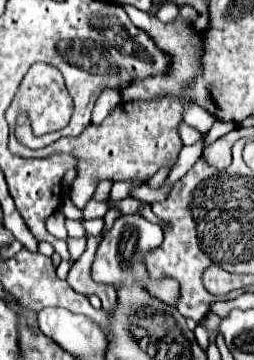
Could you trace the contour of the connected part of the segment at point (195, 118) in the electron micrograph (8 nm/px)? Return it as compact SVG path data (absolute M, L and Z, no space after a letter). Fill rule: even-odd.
M188 102L188 106L184 108L182 112L182 118L184 122L196 128L198 132L204 132L204 130L210 130L212 124L214 124L214 116L208 114L202 106L198 106L196 102Z

